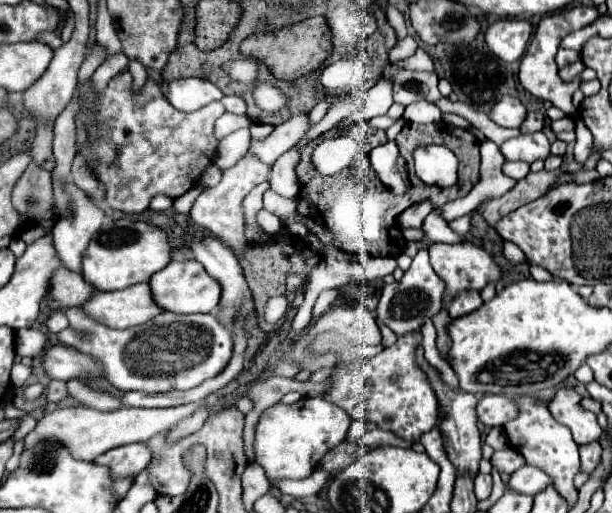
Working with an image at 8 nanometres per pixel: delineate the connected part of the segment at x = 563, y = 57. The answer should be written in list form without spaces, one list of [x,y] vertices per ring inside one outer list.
[[[559,48],[559,52],[557,52],[557,66],[559,66],[559,68],[563,68],[563,66],[567,66],[567,64],[575,62],[575,60],[579,60],[579,52]]]

